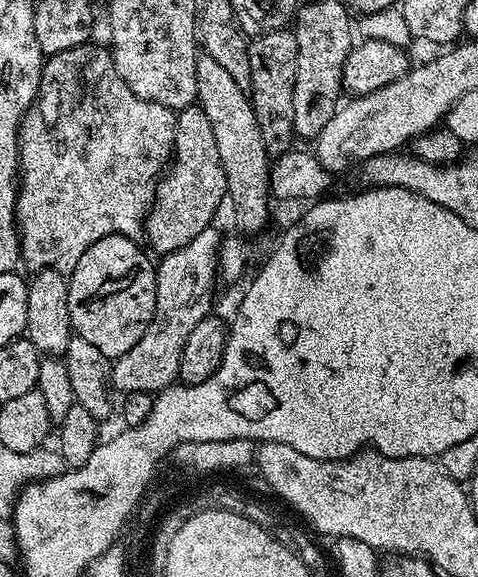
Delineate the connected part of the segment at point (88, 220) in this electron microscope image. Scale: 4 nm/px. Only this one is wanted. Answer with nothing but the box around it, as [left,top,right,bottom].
[16,41,177,276]

